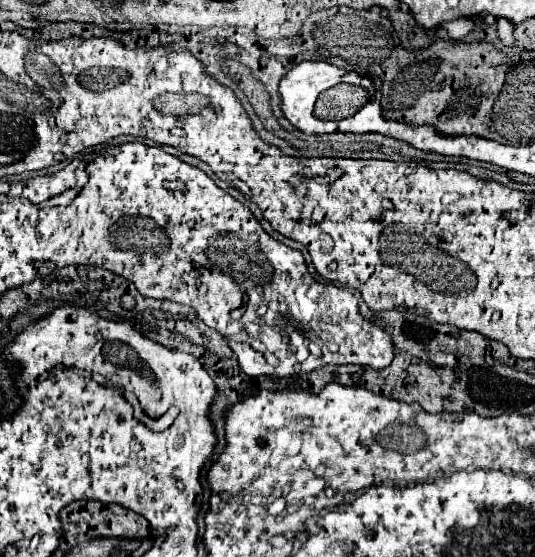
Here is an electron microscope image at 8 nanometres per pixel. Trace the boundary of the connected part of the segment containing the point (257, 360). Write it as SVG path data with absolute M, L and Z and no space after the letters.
M229 342L241 370L249 376L271 376L271 366L265 362L265 358L255 352L247 343Z

